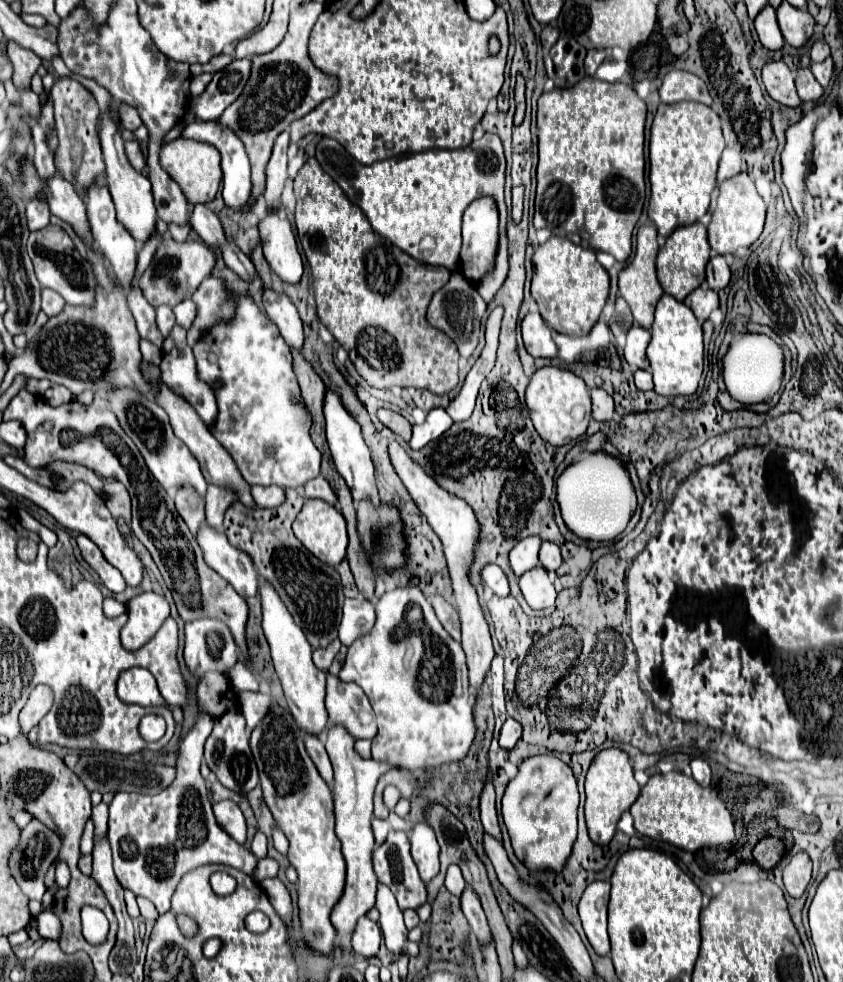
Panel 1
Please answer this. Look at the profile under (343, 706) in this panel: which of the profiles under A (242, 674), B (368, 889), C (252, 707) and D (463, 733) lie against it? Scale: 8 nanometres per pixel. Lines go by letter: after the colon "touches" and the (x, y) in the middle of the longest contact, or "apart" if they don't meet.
A: apart
B: touches (344, 727)
C: apart
D: touches (368, 701)

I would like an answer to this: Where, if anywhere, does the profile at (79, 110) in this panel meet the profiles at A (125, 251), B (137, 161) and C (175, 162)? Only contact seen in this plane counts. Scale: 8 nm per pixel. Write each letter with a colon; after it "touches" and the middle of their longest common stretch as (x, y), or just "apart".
A: touches (88, 188)
B: apart
C: apart

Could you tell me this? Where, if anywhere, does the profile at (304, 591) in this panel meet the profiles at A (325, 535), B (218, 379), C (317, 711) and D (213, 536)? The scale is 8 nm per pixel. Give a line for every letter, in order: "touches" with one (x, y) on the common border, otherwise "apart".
A: touches (302, 543)
B: touches (291, 487)
C: touches (289, 613)
D: touches (242, 551)

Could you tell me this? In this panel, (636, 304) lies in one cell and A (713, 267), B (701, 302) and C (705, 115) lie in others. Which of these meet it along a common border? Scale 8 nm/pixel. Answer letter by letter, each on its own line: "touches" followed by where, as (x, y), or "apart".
A: apart
B: apart
C: touches (655, 226)

